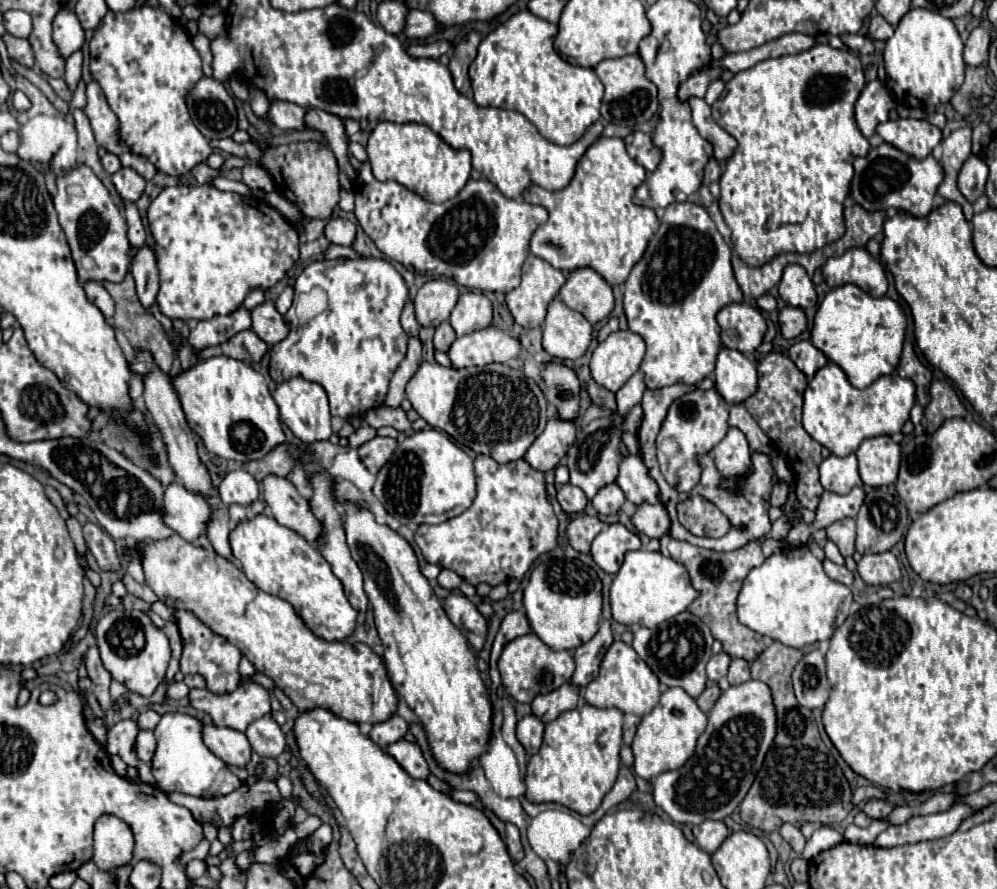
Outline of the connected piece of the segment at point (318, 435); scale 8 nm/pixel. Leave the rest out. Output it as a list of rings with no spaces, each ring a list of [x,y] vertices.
[[[293,377],[289,381],[283,381],[275,387],[273,391],[273,399],[281,411],[281,421],[293,431],[295,437],[299,437],[303,443],[311,443],[311,441],[321,441],[321,439],[329,439],[333,435],[331,429],[331,413],[329,413],[329,403],[327,403],[327,395],[323,391],[321,385],[311,383],[303,377]]]

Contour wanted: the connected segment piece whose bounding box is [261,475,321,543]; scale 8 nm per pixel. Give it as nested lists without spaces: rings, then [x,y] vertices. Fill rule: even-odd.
[[[267,475],[261,481],[261,489],[267,507],[283,527],[293,529],[309,543],[321,535],[321,523],[311,513],[307,499],[297,493],[295,485],[287,477]]]

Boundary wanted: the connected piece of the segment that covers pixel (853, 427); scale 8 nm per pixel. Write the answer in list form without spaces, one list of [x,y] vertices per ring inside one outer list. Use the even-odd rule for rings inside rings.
[[[827,363],[815,373],[803,392],[802,425],[805,431],[833,455],[845,457],[857,451],[863,439],[899,433],[909,411],[915,405],[915,385],[909,379],[897,377],[897,373],[879,377],[867,389],[855,389],[843,369],[835,363]]]

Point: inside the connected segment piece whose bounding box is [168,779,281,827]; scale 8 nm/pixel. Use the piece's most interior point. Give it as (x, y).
(220, 811)

